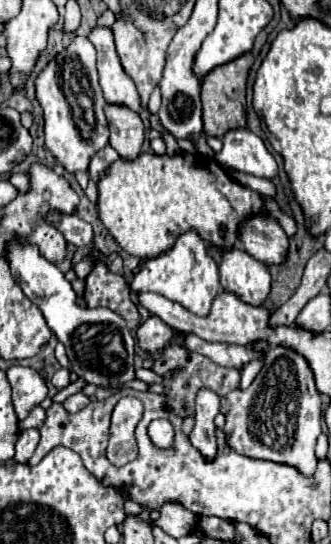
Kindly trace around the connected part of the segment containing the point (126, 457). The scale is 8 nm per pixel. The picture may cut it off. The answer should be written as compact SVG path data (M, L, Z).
M121 398L111 418L111 440L107 446L107 460L113 466L125 466L137 458L137 442L133 430L143 416L143 404L137 398Z

